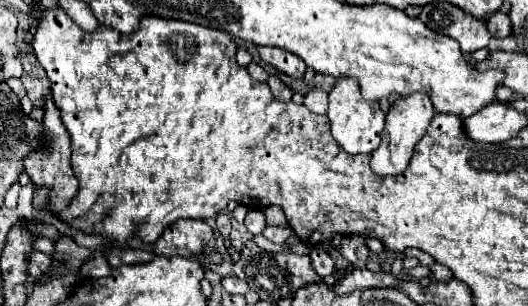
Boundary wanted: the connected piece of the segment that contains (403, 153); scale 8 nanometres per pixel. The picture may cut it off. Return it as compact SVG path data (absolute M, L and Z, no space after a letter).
M416 92L410 96L398 98L390 106L390 110L386 112L386 126L382 132L382 144L372 152L372 170L378 176L396 176L396 174L404 172L404 168L408 166L408 162L412 158L414 146L426 134L426 128L432 118L434 118L434 108L432 108L430 96L426 92Z

